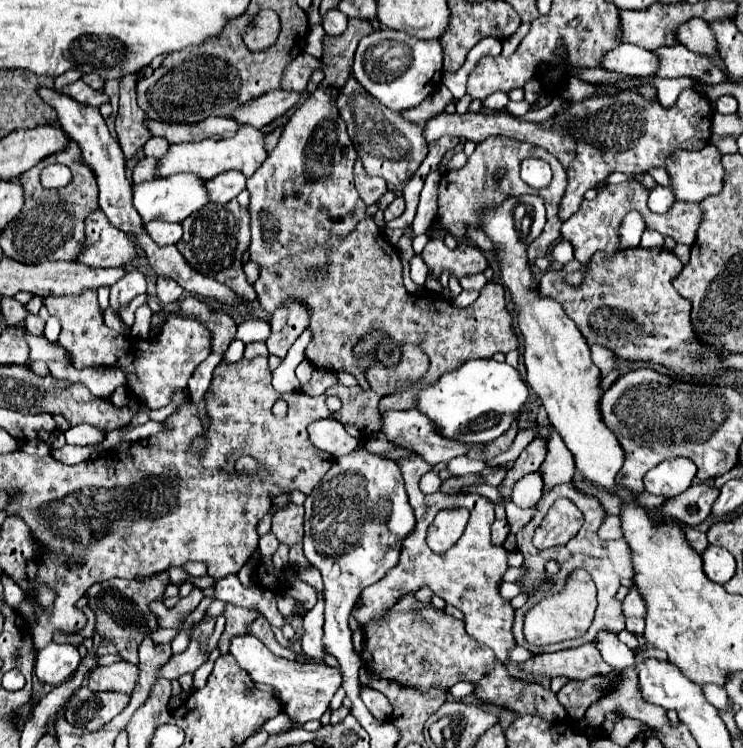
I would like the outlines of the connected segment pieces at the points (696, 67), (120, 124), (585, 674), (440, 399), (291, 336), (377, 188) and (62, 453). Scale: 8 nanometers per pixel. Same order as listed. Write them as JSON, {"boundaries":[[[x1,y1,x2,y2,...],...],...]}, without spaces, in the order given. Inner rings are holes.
{"boundaries":[[[683,45,655,49,653,53,659,61,659,69,655,71,657,77,695,77,709,85,723,81,723,73,711,65,707,55,697,55]],[[137,73,131,77,123,77,119,81,119,113,115,119,115,131,117,131,117,141,125,153,127,159,135,155,139,147,151,137,145,119,147,115,135,101,135,83,137,83]],[[585,643,575,649,565,649,557,653,539,653,533,659,519,665,525,673,541,677,567,677,575,681,589,679,591,675,613,671,599,655,595,643]],[[471,359,421,389,415,397,415,409,433,421,439,435,459,443,477,445,491,443,503,435,513,423,515,413,525,407,527,397,529,389,521,381,517,369,493,359]],[[287,301,287,305,279,305,271,319,271,335,267,339,269,353,285,359,289,347,301,335,301,331,309,325,309,309,301,301]],[[361,161,355,163,353,175,355,175,357,191,359,191,361,199,365,201,365,205,373,205,381,195,387,193,387,183,385,183,383,179,379,179,379,177,369,177,369,175,365,173]],[[63,445,61,449,53,449,53,451,51,451,51,455,53,455,57,461,63,461,63,463,67,463,67,465,75,465,75,463,85,461,85,459,91,455,91,451,93,451,93,449,95,449,95,447]]]}

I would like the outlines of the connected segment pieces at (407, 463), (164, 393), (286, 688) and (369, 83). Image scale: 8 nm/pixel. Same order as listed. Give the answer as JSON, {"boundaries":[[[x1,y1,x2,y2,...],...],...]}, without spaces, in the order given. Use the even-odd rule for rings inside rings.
{"boundaries":[[[409,455,409,457,397,459,395,463,401,469,405,489,409,495,409,503,417,517,417,525,415,525,415,531,403,541,399,565,395,569,391,569,381,581,363,589,363,593,359,595,361,607,353,613,355,621,359,623,359,627,365,627,367,623,381,619,391,609,391,605,395,605,405,595,415,595,421,587,431,587,431,591,435,595,439,595,445,603,449,603,465,613,465,629,469,631,469,635,477,641,485,643,487,647,491,647,501,663,507,663,507,653,511,647,515,647,515,637,509,631,509,619,513,619,515,611,509,605,509,601,505,601,499,595,501,575,507,571,507,551,503,547,491,545,490,533,491,525,495,521,495,505,487,499,481,499,483,495,475,495,475,493,469,493,469,495,445,495,445,493,425,495,421,489,417,489,417,483,419,483,421,475,429,471,429,469,421,471,421,467,427,467,427,461,423,461,423,457,419,457,419,455],[433,497,457,497,457,499,455,501,433,501],[447,507,449,509,467,507,471,511,467,531,455,543,455,547,451,547,449,551,433,553,425,541,427,527,431,525,431,519,435,519,435,509,447,509]],[[89,289,87,293,75,297,45,297,43,303,53,317,61,319,63,329,59,335,59,343,65,343,65,349,69,349,71,361,75,361,73,367,119,367,121,371,125,371,129,395,139,399,139,403,149,409,165,407,167,403,171,403,171,395,175,391,187,389,187,381,193,375,195,367,211,353,211,333,207,333,207,329,199,321,181,315,171,315,163,325,159,337,153,339,133,339,109,329,103,323,103,311,99,307,95,289]],[[241,635,231,639,231,655,237,659,243,671,257,681,265,685,273,685,275,689,281,691,281,701,283,707,287,709,287,715,291,721,295,721,295,727,301,727,303,723,311,719,321,719,321,715,329,709,333,693,341,687,343,677,339,667,329,667,325,663,297,663,297,661,287,661,277,655,273,655,257,637,253,635]],[[379,29,359,41,355,51,353,77,387,109,401,113,405,109,417,107,441,83,443,51,439,41,419,41,415,37,407,37,407,33]]]}

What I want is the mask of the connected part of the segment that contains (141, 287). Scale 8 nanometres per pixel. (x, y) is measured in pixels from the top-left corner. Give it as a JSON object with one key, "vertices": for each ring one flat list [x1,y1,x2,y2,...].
{"vertices":[[137,269,127,271,127,277,121,277,115,285,111,285,111,307,119,311,121,305,129,303,133,297,147,293,145,285,145,275]]}

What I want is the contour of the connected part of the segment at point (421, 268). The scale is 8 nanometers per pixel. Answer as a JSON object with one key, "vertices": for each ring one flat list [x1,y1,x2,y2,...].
{"vertices":[[415,255,413,259,411,259,411,279,421,287,423,283,425,283,425,279,427,279,427,265,425,265,425,261,419,257,419,255]]}

